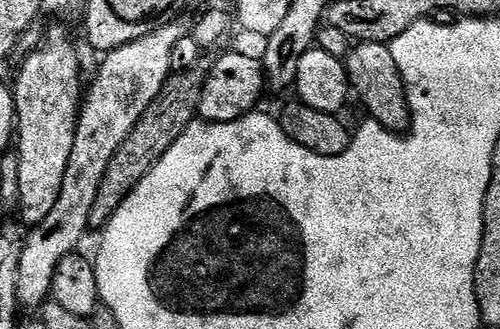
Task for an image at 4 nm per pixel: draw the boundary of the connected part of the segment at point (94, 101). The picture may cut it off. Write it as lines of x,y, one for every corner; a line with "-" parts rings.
172,20
167,26
103,55
104,63
92,87
89,90
87,87
82,98
80,119
76,121
74,152
70,152
70,164
66,164
66,180
62,180
58,204
54,204
50,216
46,216
42,224
31,227
24,238
22,260
18,264
17,303
24,305
25,302
28,306
40,308
51,299
58,264
62,264
66,256
77,253
84,233
89,233
90,212
98,197
102,176
106,176
106,168
110,168
110,160
114,160
114,152
118,152
118,148
122,148
122,140
134,132
134,124
138,124
138,120
142,120
142,112
154,104
154,96
162,92
162,84
166,84
172,73
170,55
174,52
174,44
189,34
187,25
184,27

